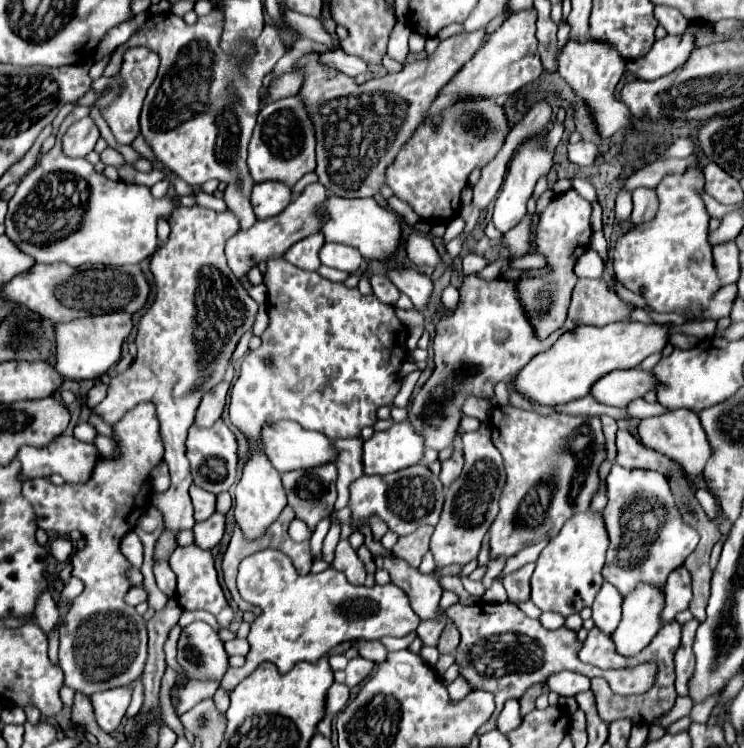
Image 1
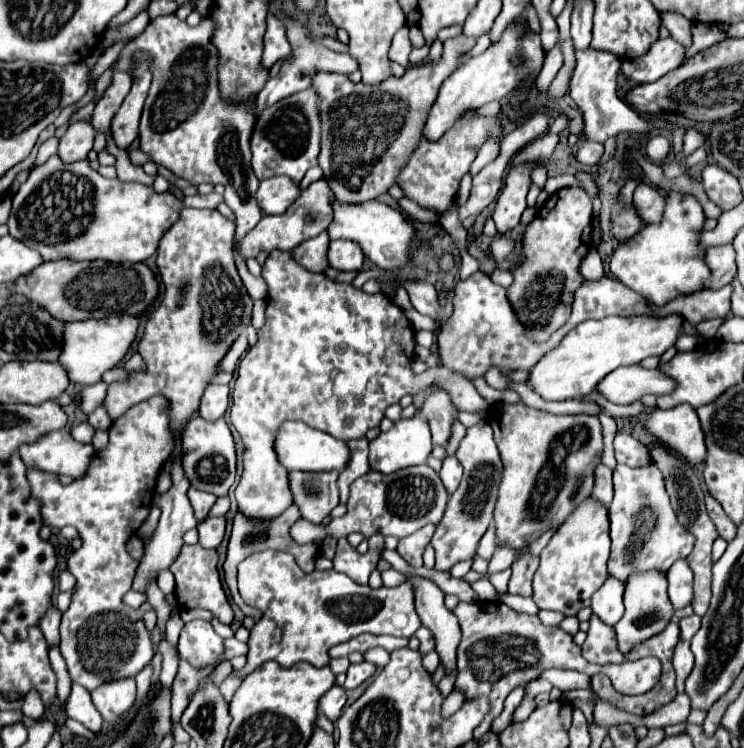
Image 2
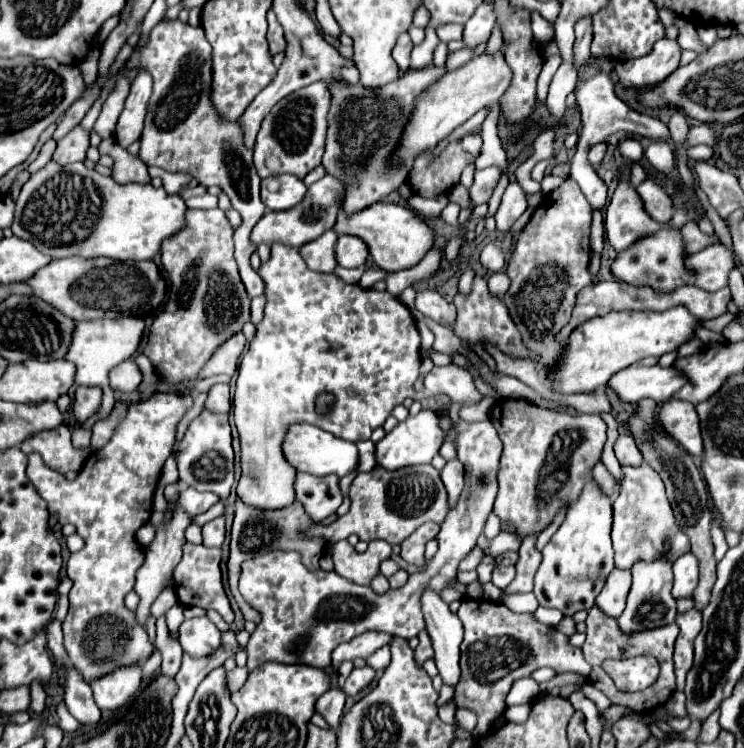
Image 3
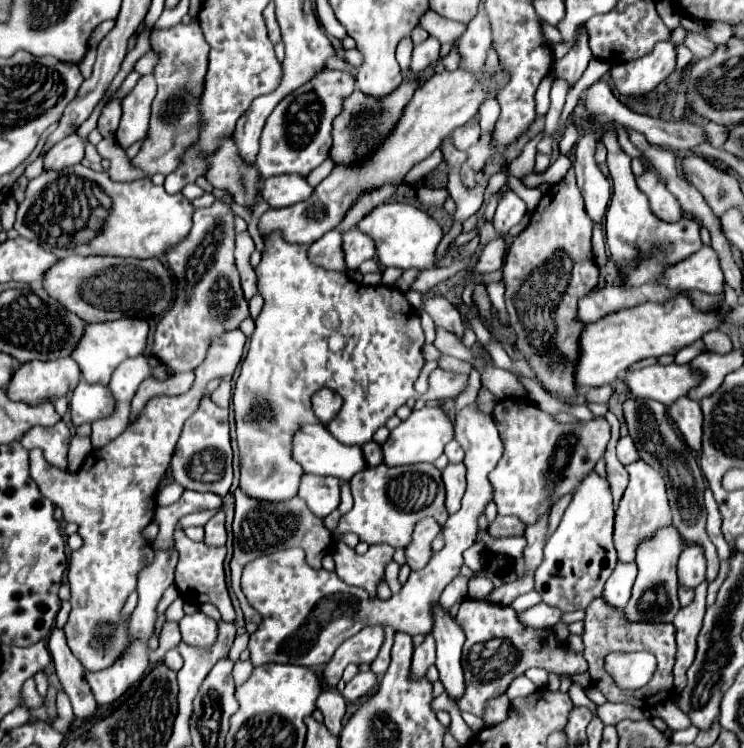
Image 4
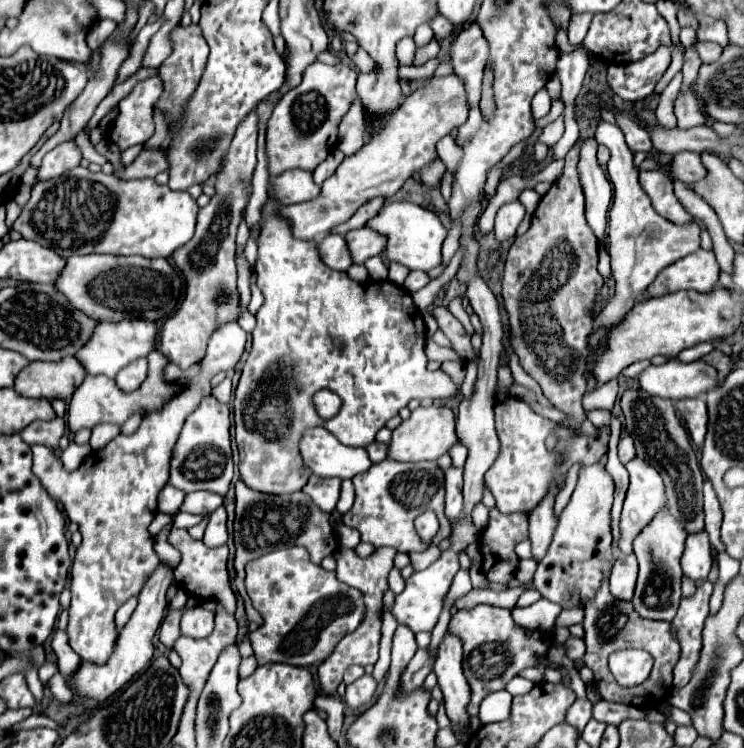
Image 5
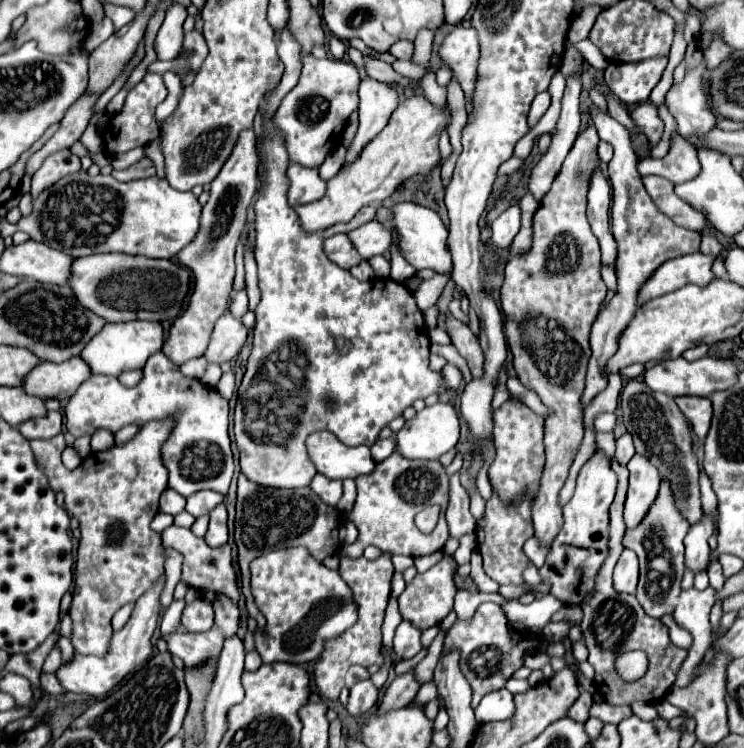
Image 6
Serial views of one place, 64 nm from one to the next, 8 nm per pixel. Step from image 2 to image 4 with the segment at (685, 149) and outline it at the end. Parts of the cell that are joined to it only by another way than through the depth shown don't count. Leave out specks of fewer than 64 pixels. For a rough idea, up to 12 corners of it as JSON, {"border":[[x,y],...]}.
{"border":[[708,122],[708,144],[720,148],[726,140],[726,126]]}

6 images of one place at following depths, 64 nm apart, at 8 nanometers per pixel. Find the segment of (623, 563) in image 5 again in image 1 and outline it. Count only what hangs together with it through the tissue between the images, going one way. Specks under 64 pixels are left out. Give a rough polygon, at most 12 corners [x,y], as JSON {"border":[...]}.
{"border":[[604,584],[592,604],[592,620],[612,636],[622,616],[622,596]]}

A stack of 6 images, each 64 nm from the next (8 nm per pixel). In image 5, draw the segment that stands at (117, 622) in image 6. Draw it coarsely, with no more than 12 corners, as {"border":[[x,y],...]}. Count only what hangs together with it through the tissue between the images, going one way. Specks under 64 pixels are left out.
{"border":[[132,596],[118,612],[116,622],[126,624],[136,608],[136,596]]}

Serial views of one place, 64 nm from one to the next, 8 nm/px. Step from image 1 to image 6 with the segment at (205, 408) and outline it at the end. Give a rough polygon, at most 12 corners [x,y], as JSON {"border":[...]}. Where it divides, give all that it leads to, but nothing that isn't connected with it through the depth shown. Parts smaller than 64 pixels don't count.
{"border":[[222,374],[216,392],[230,400],[234,392],[234,374]]}

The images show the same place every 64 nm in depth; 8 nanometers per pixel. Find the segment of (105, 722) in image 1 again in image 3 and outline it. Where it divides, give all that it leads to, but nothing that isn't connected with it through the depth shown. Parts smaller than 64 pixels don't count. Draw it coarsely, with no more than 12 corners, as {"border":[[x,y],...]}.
{"border":[[142,666],[94,680],[100,710],[116,712],[140,691]]}

